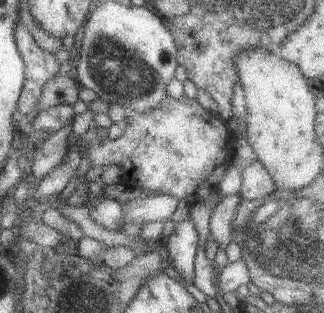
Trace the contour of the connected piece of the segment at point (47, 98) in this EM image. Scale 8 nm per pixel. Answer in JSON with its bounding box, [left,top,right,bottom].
[37,75,80,114]

